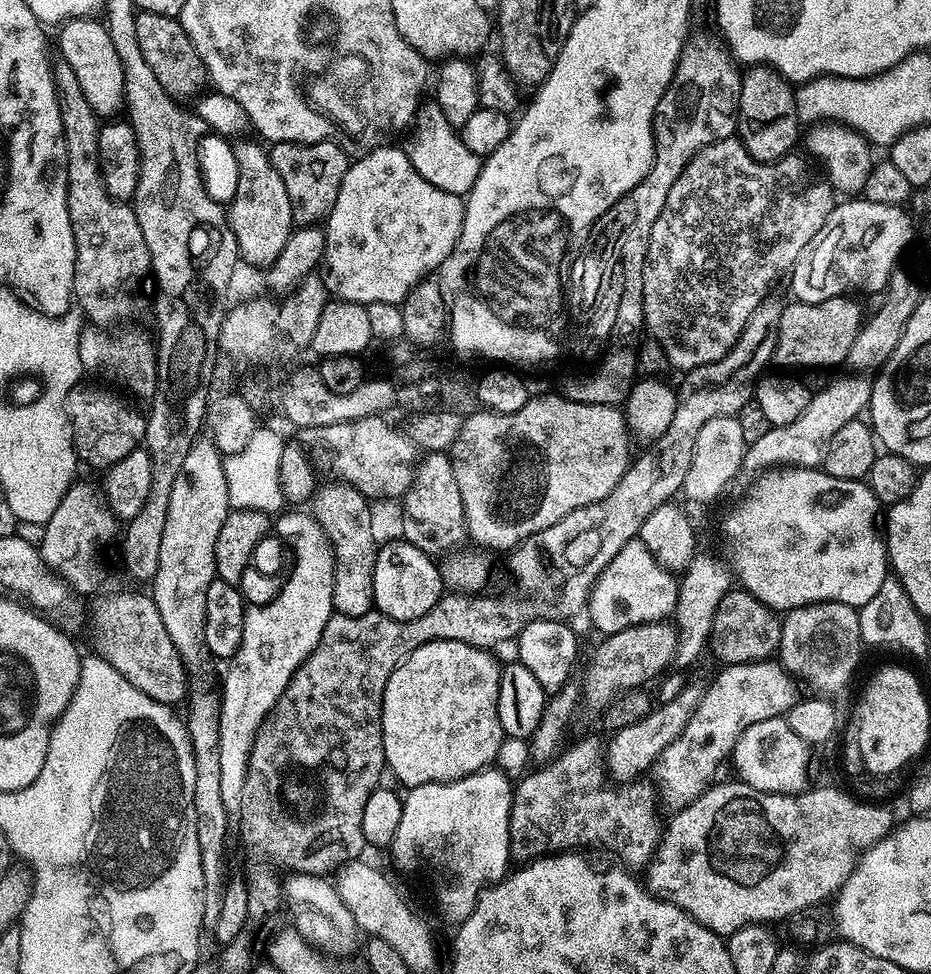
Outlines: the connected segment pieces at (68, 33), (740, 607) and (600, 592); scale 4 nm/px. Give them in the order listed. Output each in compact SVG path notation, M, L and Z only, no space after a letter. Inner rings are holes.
M83 16L77 20L66 20L59 25L60 53L78 74L78 82L82 85L82 94L86 94L86 102L94 110L98 118L112 118L116 111L124 108L124 71L122 58L118 58L118 50L114 50L114 42L110 42L107 23L91 16Z
M730 590L722 598L722 602L718 602L718 610L714 614L710 652L724 666L769 659L780 647L781 623L781 617L773 609L758 602L758 598L754 598L749 592Z
M639 538L626 542L612 561L602 570L594 582L592 593L588 595L586 616L592 619L600 634L626 630L639 624L655 624L669 619L676 611L676 590L678 580L673 573L667 572L646 550Z

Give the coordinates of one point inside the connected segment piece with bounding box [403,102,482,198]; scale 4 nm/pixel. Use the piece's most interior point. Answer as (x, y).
(435, 149)

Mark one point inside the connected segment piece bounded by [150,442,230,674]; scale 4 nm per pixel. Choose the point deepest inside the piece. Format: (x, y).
(199, 504)

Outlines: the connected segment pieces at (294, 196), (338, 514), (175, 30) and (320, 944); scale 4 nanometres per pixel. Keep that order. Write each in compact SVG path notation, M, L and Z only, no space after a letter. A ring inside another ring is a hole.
M331 140L317 144L273 143L270 155L274 170L278 170L278 175L286 186L286 194L290 194L293 225L316 226L327 221L350 163L350 157L340 149L340 145Z
M328 482L321 487L311 501L310 508L315 518L332 543L332 555L336 557L334 570L333 609L342 616L361 616L373 611L374 562L378 551L378 539L372 529L372 512L367 496L352 484Z
M137 11L134 30L138 30L138 47L142 50L142 58L146 58L146 63L149 64L150 70L154 70L158 82L162 82L162 90L166 90L166 94L170 94L177 102L188 102L191 96L199 97L205 91L209 83L208 71L198 50L194 50L194 42L190 42L186 30L180 25L179 19L153 12Z
M304 873L291 875L282 890L283 899L288 904L288 912L292 915L291 927L325 957L348 956L356 948L358 929L354 922L354 914L346 910L346 902L338 894L335 883L323 876L310 876Z

